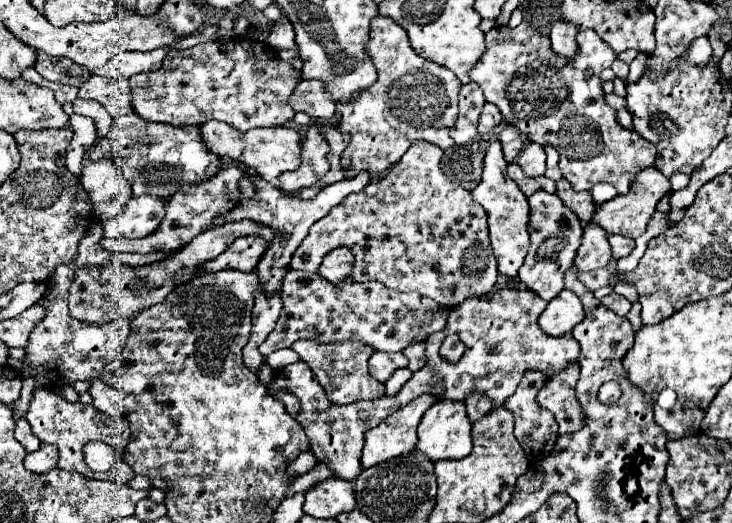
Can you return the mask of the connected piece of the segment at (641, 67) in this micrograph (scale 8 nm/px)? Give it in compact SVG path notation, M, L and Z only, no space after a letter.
M638 54L634 58L634 62L630 64L630 74L626 78L626 84L628 82L638 82L644 76L644 72L646 72L646 54Z

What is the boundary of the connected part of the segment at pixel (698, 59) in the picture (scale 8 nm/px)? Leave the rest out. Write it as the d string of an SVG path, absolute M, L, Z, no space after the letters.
M698 36L698 40L692 40L692 44L688 46L688 52L684 52L684 60L692 64L706 64L710 56L712 56L712 46L708 36Z

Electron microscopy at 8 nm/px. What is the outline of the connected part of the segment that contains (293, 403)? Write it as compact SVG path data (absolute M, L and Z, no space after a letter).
M280 390L280 392L272 392L272 396L284 402L284 406L286 406L286 412L288 412L292 418L296 418L296 416L298 416L298 412L300 412L300 400L298 400L294 394Z

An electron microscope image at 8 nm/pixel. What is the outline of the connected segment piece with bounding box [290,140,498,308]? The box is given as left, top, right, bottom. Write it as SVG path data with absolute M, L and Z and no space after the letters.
M418 140L416 144L412 144L406 152L406 156L392 168L388 170L388 174L384 178L380 178L378 182L370 182L362 192L358 194L352 194L348 198L344 198L344 204L338 204L336 208L332 208L332 212L328 212L328 216L324 216L324 220L318 220L308 236L304 238L304 242L300 244L300 248L294 252L292 256L292 262L290 262L290 268L294 270L306 270L306 272L317 273L323 258L329 251L332 251L338 246L346 246L352 250L356 262L354 262L354 270L352 270L352 278L356 282L368 282L368 280L378 280L382 284L386 284L388 288L392 290L398 290L398 292L418 292L420 296L428 296L432 300L436 300L440 306L446 306L446 308L454 308L456 304L464 302L468 296L484 296L488 292L492 292L494 284L496 284L496 276L498 276L498 270L496 270L496 258L494 258L494 252L492 252L492 244L490 244L490 238L488 238L488 216L484 212L484 208L480 208L480 204L476 204L470 196L468 190L464 190L462 186L458 186L456 182L448 180L442 170L440 170L440 154L442 150L434 144L428 144L424 140Z

